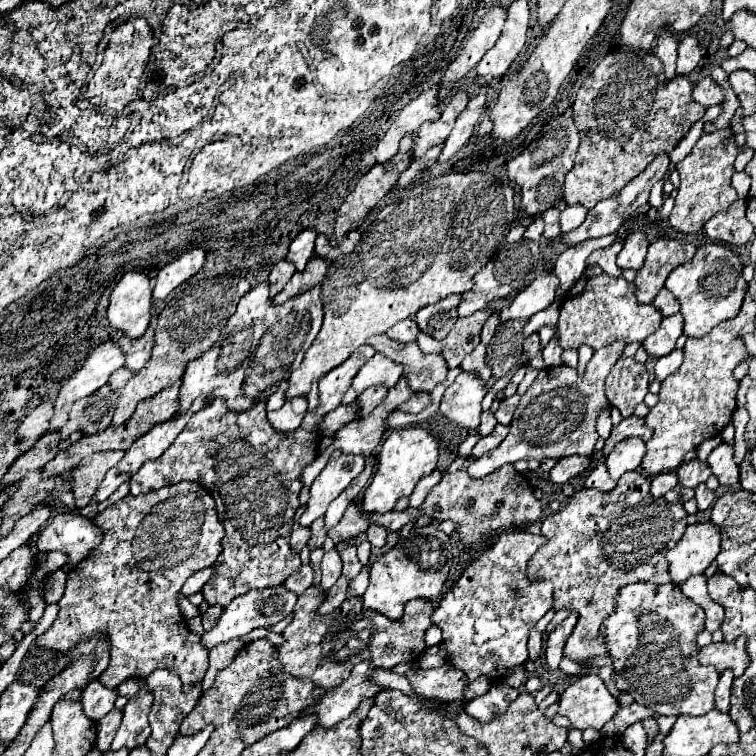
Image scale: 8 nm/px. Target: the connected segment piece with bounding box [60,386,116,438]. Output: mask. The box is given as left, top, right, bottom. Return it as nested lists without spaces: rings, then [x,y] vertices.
[[[102,386],[92,396],[86,396],[72,406],[70,418],[66,426],[60,430],[60,436],[68,438],[72,432],[96,434],[100,430],[106,430],[110,426],[114,408],[116,394],[110,390],[110,386]]]

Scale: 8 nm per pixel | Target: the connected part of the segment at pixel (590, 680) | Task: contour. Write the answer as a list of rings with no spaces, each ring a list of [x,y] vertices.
[[[582,676],[570,684],[558,700],[558,714],[572,722],[572,728],[602,730],[602,726],[614,718],[620,704],[608,692],[598,676]]]

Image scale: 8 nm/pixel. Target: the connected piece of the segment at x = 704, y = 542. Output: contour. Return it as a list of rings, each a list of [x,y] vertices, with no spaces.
[[[696,522],[686,526],[684,536],[678,544],[668,550],[668,574],[674,584],[684,584],[694,574],[704,574],[704,570],[714,562],[720,552],[720,532],[714,524]]]

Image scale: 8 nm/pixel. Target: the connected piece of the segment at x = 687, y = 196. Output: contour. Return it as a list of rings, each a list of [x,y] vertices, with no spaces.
[[[726,126],[716,132],[702,132],[692,152],[676,164],[676,172],[680,174],[680,186],[676,194],[676,206],[670,214],[670,224],[674,230],[684,234],[694,234],[702,230],[702,226],[718,212],[728,210],[728,206],[736,200],[736,190],[730,184],[734,174],[734,160],[744,150],[734,142],[732,128]]]

